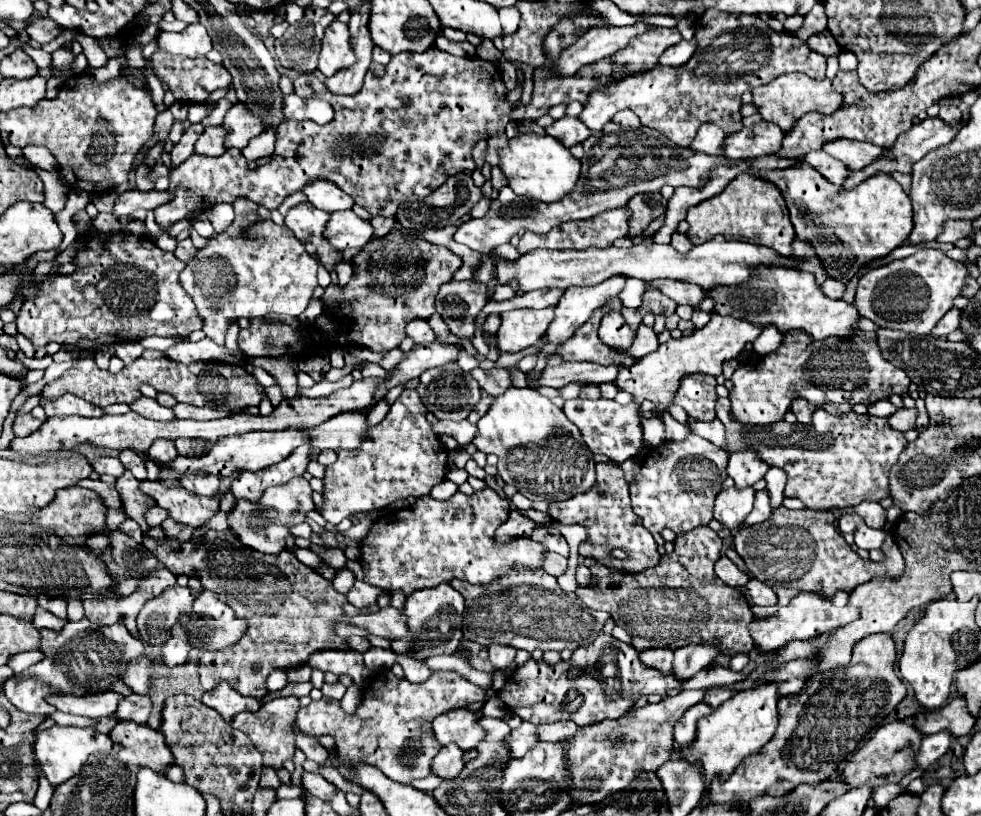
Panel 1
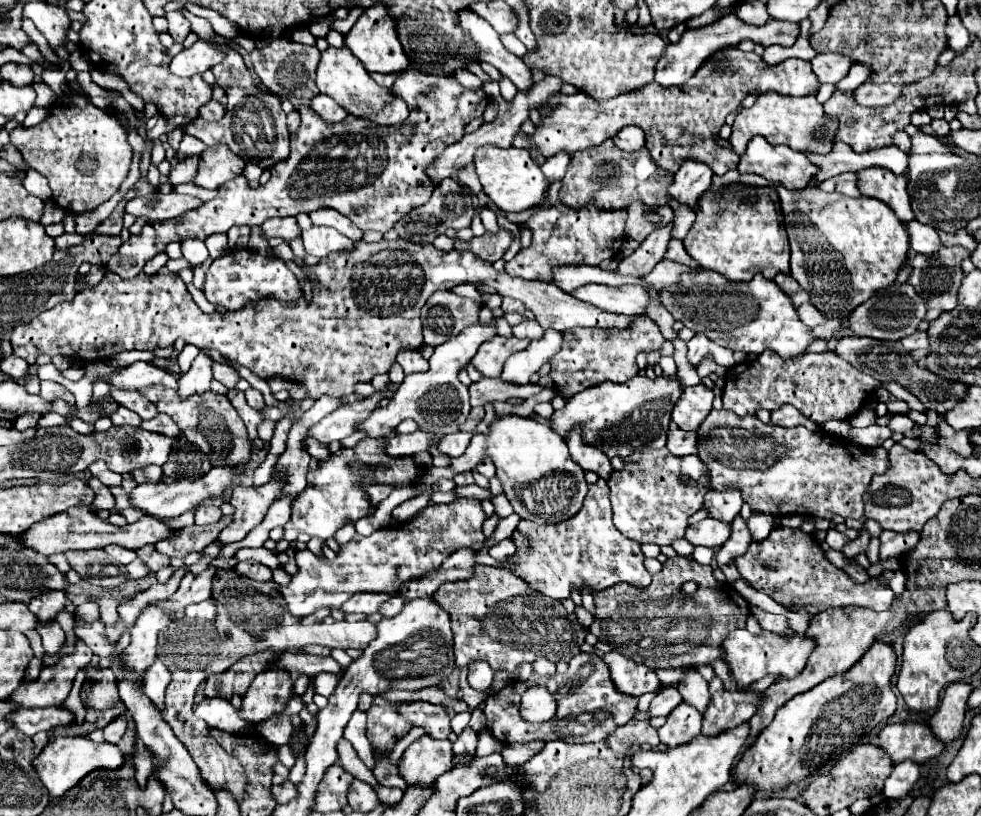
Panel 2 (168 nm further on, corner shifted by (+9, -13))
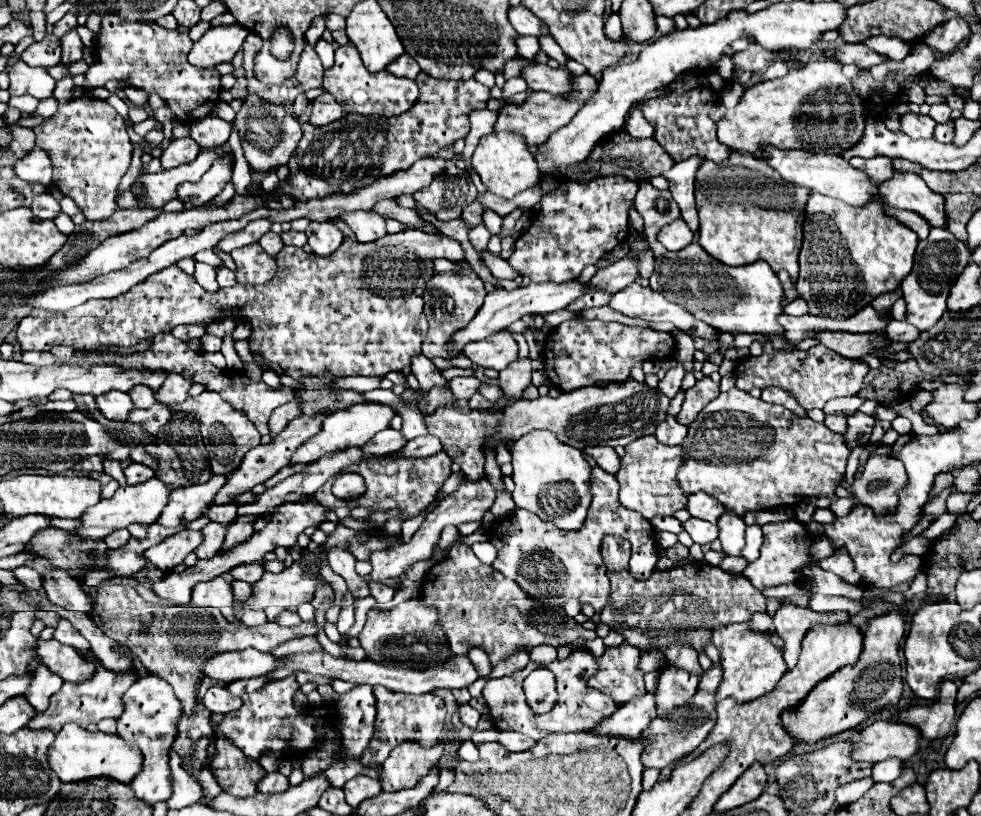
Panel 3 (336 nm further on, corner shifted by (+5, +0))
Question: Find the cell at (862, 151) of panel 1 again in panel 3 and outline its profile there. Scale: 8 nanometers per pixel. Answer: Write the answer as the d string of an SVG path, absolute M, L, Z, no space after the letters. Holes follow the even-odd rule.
M896 170L894 180L882 184L882 192L886 192L884 204L916 212L934 228L948 228L944 196L932 192L914 172Z

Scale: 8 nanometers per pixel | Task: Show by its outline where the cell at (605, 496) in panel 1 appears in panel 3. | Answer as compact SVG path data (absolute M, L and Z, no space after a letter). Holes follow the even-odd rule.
M598 466L592 470L592 496L586 524L578 532L558 532L558 528L550 528L550 524L522 508L516 508L502 520L494 520L488 530L488 540L498 550L492 568L506 578L512 578L530 598L548 602L550 608L562 608L566 600L576 598L580 604L590 604L596 612L602 612L610 598L610 582L600 556L600 542L604 534L618 534L632 542L630 574L636 580L648 580L656 570L660 556L652 524L644 516L638 516L638 512L630 512L620 504L618 480ZM540 582L552 582L556 588L540 588Z

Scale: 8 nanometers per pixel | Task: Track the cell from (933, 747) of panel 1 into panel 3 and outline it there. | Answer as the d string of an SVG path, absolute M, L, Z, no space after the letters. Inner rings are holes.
M884 760L884 762L878 762L872 768L872 780L874 782L890 782L896 776L902 774L902 766L904 766L902 760Z

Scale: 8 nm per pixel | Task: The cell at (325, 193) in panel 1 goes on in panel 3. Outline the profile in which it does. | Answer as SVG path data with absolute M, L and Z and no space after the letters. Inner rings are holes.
M350 212L350 214L342 214L340 218L352 228L356 240L362 244L376 242L388 234L384 218L374 212Z

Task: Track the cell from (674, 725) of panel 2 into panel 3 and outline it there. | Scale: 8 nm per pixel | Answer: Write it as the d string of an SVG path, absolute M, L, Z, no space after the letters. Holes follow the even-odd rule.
M664 664L660 668L660 676L658 676L658 688L656 688L656 708L658 712L662 712L662 716L670 710L674 710L676 706L682 706L686 700L690 700L690 696L694 696L694 692L698 690L698 676L684 672L672 664Z

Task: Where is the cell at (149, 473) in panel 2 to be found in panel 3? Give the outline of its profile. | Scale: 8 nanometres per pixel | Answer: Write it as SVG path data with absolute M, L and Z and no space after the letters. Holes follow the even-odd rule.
M132 462L126 470L124 470L124 476L126 476L126 484L140 484L140 482L146 482L154 476L154 470L144 466L144 464L138 464L138 462Z

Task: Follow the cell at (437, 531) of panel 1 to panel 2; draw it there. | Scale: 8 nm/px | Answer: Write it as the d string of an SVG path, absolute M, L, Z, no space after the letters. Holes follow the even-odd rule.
M456 499L450 505L428 505L412 521L390 525L374 531L370 537L354 535L354 539L340 547L334 561L318 559L312 551L296 551L298 573L292 575L288 587L278 587L294 617L308 617L320 607L340 607L354 593L388 593L398 595L400 589L426 573L436 571L446 557L460 547L486 541L482 525L486 515L478 499Z

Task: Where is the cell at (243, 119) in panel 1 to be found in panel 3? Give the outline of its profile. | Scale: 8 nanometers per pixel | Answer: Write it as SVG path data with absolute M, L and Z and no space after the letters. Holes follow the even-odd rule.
M200 152L198 158L190 164L158 174L144 174L140 178L140 186L144 188L144 192L136 198L136 208L162 208L166 202L178 196L176 190L180 184L198 182L210 168L210 164L218 160L218 156L224 156L224 152Z

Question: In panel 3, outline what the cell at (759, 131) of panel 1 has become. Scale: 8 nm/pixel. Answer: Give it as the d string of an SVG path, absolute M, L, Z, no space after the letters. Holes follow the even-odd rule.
M764 148L766 150L766 162L770 162L770 166L780 172L780 176L784 180L790 180L798 186L806 186L818 194L824 196L832 196L838 198L850 206L864 206L870 202L870 198L880 196L878 192L878 184L872 184L870 178L852 168L842 156L836 154L812 154L812 152L802 152L802 150L790 150L790 152L782 152L778 148Z

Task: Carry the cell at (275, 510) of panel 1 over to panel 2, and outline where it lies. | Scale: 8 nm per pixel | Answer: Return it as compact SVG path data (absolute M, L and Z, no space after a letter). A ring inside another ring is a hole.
M252 559L238 563L238 565L236 565L236 571L242 573L244 577L258 579L258 581L262 581L262 579L268 581L268 579L272 579L272 569L266 567L266 565L262 565L262 563L256 563L256 561L252 561Z

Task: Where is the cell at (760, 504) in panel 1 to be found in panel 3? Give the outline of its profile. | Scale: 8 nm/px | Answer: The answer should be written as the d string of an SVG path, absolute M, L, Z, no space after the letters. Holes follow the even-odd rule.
M724 512L716 524L722 550L730 556L740 556L744 548L744 530L746 530L744 520L740 516L734 516L734 512Z

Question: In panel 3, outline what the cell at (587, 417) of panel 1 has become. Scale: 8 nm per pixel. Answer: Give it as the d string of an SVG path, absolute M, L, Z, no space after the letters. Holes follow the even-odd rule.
M594 446L594 448L586 448L586 452L596 460L596 464L600 468L604 468L604 472L616 474L620 470L620 458L614 452L614 448L610 448L610 446Z

